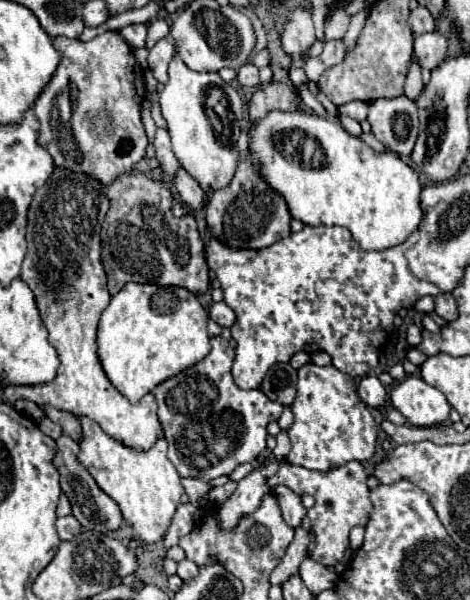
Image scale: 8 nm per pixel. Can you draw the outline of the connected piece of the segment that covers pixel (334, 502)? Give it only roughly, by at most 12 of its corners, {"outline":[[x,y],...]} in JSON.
{"outline":[[359,461],[327,473],[283,463],[265,479],[315,497],[311,557],[327,567],[369,519]]}

